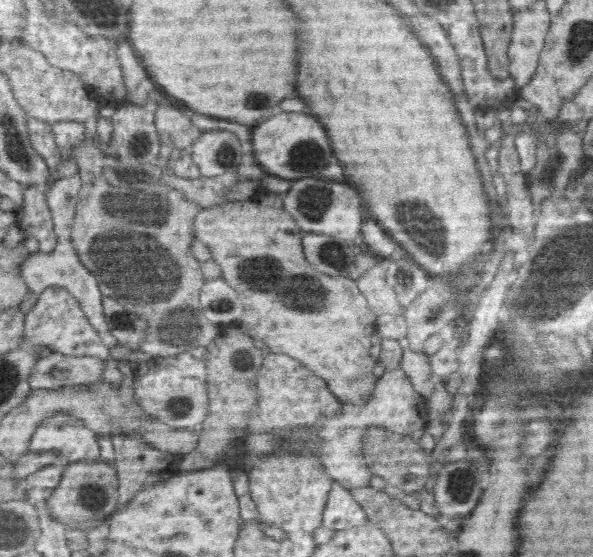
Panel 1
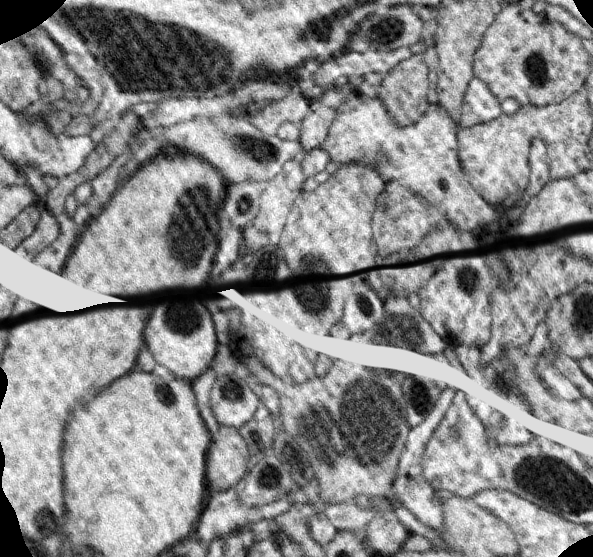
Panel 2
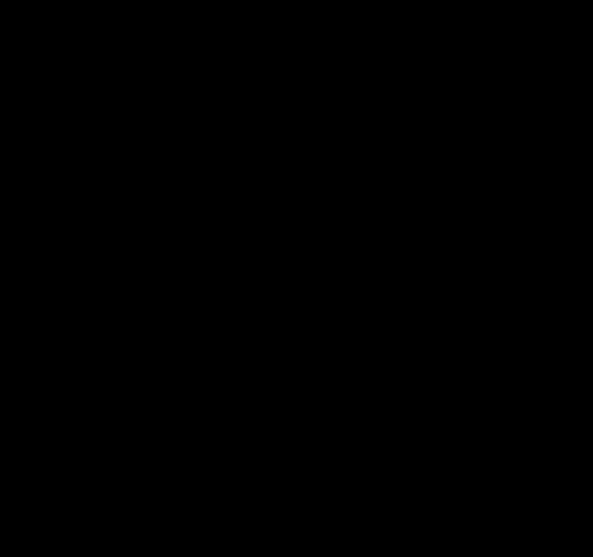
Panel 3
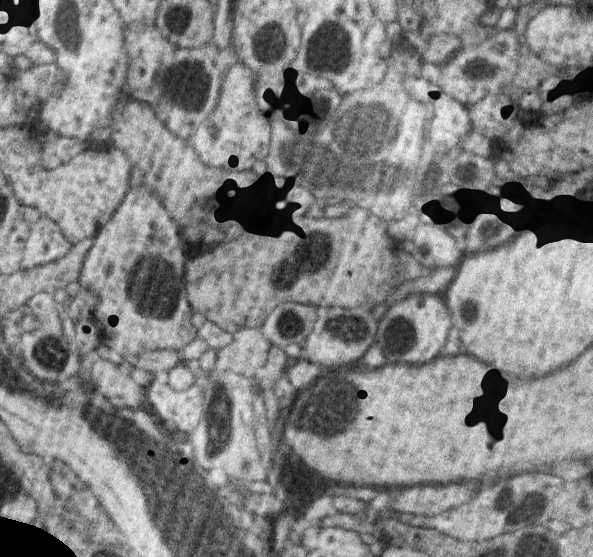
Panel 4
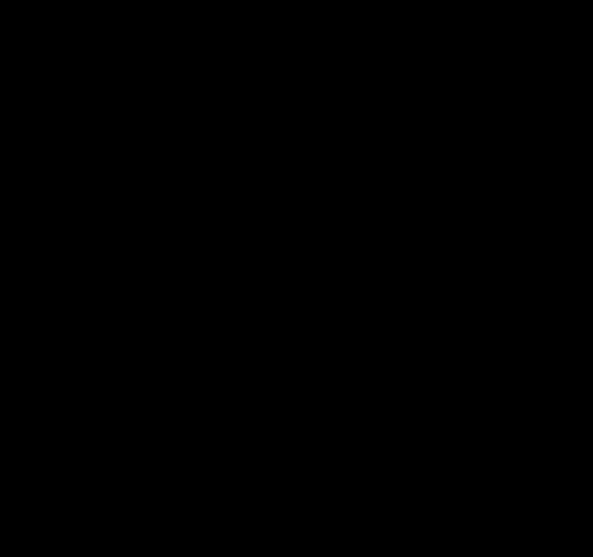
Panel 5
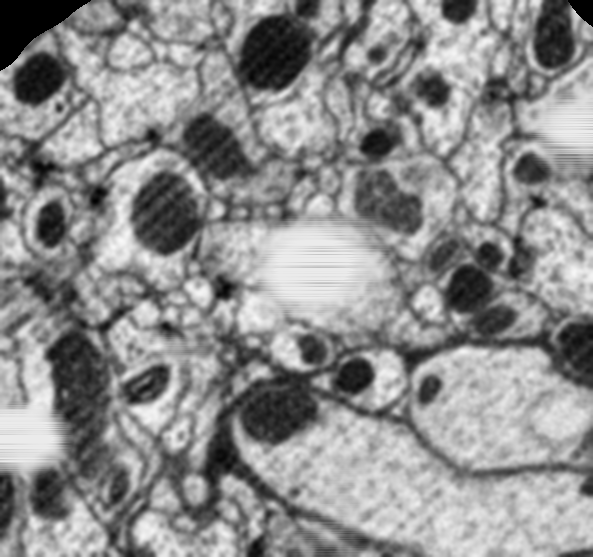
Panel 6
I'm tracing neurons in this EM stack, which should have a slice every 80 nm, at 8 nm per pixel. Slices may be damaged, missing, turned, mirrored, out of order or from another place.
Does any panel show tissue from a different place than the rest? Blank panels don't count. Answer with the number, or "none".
none

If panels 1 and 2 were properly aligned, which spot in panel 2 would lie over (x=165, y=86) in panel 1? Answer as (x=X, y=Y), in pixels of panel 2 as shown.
(x=202, y=486)

